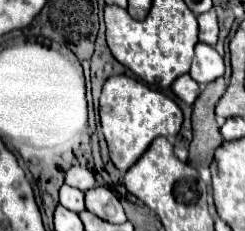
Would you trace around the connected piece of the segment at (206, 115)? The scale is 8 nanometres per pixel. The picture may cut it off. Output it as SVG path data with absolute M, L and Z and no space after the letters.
M223 78L209 82L193 104L193 116L191 116L193 140L189 146L189 160L187 160L191 166L199 166L199 164L209 166L213 162L215 148L219 148L223 142L213 110L219 98L223 96L225 88L227 86Z

